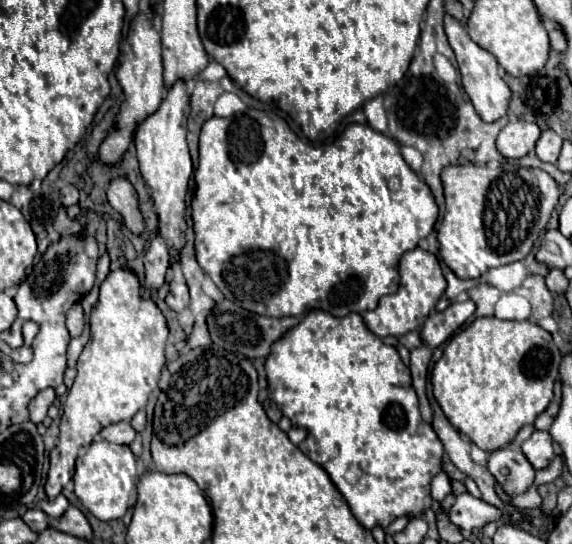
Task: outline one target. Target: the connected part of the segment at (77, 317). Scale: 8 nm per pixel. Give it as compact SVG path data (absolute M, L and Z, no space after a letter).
M79 302L73 304L73 306L75 308L71 308L66 314L66 327L69 330L69 334L73 338L77 338L77 336L81 336L83 328L85 328L85 316L83 316L83 308L81 308Z

